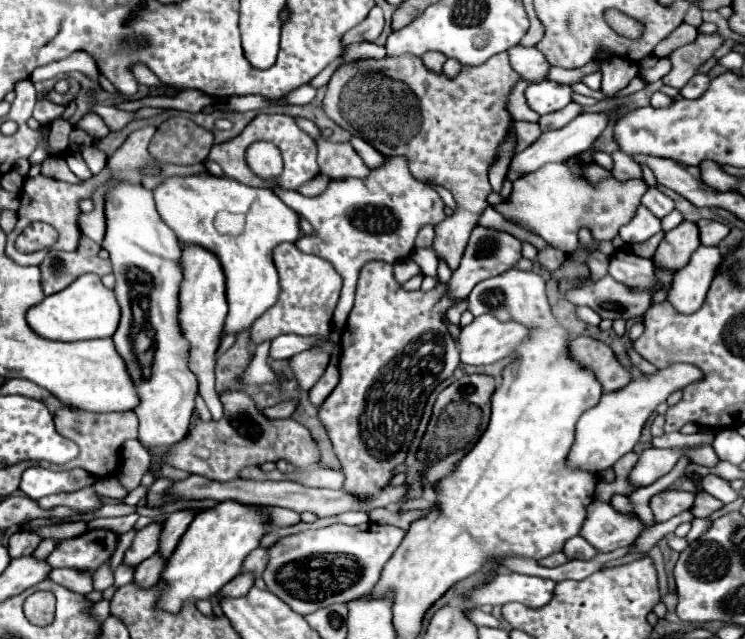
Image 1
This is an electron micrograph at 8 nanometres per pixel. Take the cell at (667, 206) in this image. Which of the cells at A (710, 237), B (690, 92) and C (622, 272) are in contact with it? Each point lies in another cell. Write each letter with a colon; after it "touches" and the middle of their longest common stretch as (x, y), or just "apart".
A: apart
B: apart
C: apart

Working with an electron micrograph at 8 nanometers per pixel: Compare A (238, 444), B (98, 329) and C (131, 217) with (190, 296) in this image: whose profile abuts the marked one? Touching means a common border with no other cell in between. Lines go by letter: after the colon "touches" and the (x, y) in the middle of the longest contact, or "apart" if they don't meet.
A: touches (223, 409)
B: apart
C: touches (178, 323)

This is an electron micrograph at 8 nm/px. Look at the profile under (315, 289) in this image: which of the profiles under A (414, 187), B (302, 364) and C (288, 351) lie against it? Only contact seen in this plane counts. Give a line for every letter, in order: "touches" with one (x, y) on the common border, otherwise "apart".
A: touches (333, 269)
B: touches (323, 351)
C: touches (298, 335)

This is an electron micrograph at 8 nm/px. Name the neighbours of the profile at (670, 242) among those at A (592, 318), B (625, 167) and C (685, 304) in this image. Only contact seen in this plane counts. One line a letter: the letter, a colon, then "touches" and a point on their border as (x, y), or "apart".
A: apart
B: apart
C: touches (688, 261)

